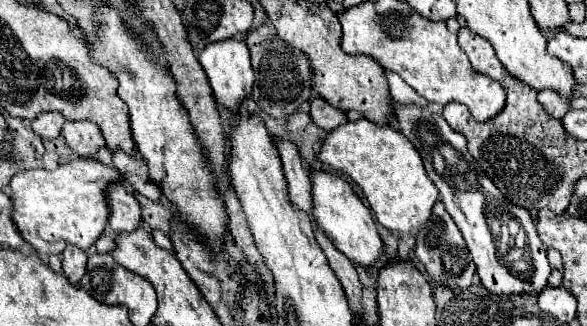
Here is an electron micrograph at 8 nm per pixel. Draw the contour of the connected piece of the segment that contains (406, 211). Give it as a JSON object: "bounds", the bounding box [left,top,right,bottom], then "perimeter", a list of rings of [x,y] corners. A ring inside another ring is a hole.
{"bounds":[319,119,437,235],"perimeter":[[[367,119],[349,121],[333,129],[319,151],[319,159],[337,171],[347,173],[365,193],[377,221],[395,235],[417,235],[429,223],[431,209],[437,201],[437,187],[427,177],[423,161],[405,139],[391,125],[377,125]]]}

